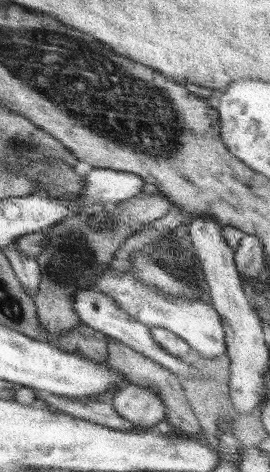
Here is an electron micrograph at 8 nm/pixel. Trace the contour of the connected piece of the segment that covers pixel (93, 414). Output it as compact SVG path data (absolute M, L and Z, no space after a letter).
M40 392L39 396L30 400L32 403L56 408L61 413L67 413L72 417L77 417L95 424L100 424L114 430L120 431L140 431L139 429L122 419L112 406L112 400L106 402L72 402L71 398L63 398L54 393Z

